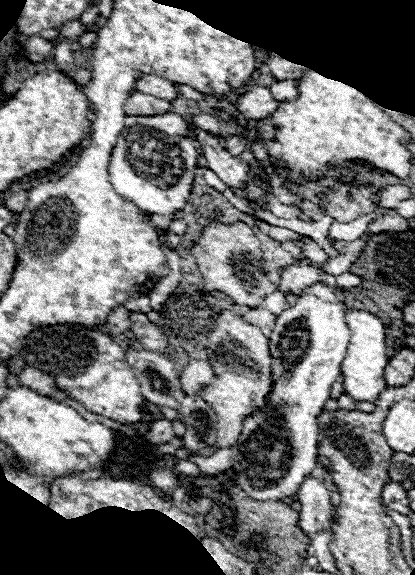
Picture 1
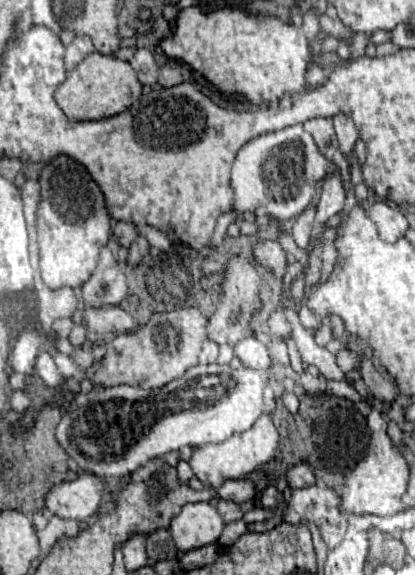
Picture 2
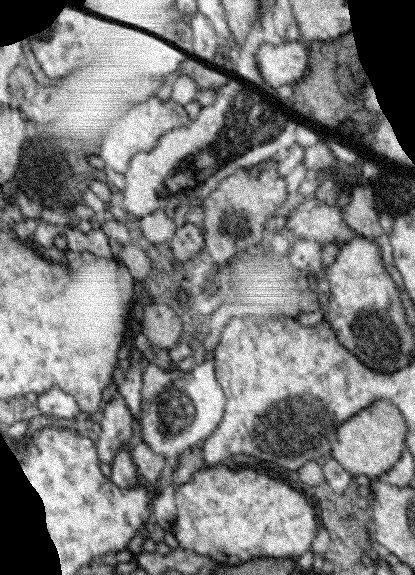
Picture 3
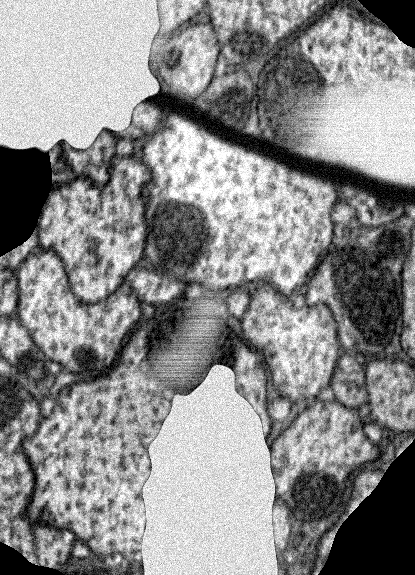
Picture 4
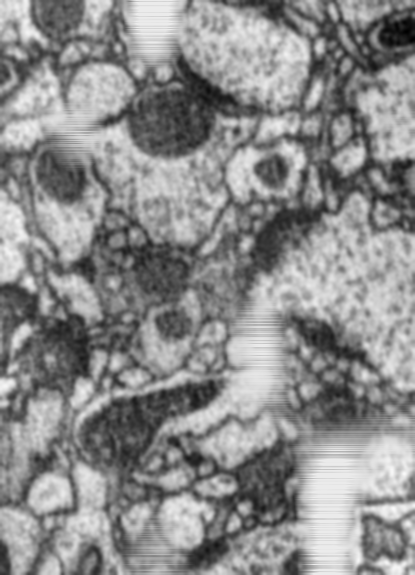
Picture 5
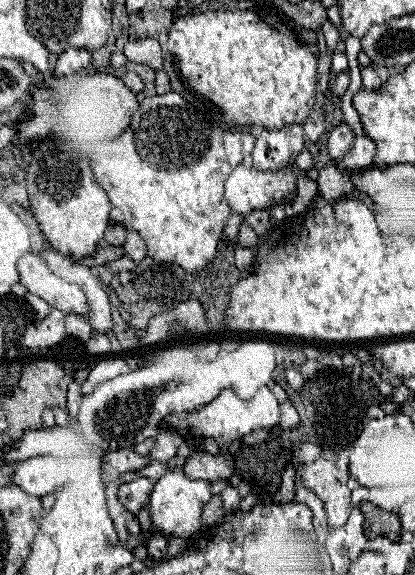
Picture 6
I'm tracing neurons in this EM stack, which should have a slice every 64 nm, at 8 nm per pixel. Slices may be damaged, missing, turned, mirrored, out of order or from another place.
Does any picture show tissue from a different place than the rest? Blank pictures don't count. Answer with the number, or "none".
4

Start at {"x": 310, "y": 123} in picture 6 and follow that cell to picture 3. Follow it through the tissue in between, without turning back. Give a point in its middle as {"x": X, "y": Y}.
{"x": 149, "y": 465}

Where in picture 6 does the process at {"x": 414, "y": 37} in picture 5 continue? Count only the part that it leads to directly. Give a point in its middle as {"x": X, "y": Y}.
{"x": 406, "y": 38}

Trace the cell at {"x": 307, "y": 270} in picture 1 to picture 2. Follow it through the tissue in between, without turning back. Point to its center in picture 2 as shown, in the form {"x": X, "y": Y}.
{"x": 254, "y": 355}

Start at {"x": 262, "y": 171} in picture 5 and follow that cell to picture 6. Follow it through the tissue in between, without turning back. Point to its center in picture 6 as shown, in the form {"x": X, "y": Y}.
{"x": 246, "y": 190}

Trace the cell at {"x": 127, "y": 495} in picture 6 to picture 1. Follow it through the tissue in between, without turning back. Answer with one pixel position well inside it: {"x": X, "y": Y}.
{"x": 395, "y": 496}

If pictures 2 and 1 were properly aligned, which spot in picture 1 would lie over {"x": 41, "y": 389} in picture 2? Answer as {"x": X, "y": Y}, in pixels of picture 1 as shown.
{"x": 201, "y": 482}

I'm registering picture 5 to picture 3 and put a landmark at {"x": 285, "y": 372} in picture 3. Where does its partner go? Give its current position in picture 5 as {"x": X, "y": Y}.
{"x": 161, "y": 178}

